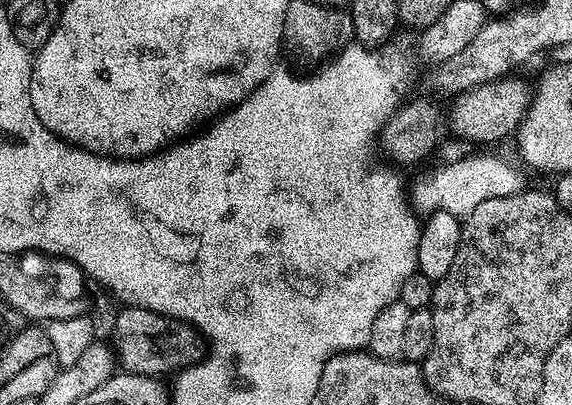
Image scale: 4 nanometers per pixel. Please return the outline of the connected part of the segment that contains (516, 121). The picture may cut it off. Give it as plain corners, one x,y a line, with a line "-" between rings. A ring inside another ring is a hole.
518,75
501,77
499,81
489,81
477,85
474,89
465,90
462,97
454,105
452,113
452,129
466,141
479,141
479,146
490,147
493,141
502,141
505,137
513,138
532,102
532,87
526,81
521,81

